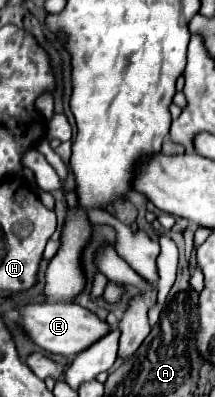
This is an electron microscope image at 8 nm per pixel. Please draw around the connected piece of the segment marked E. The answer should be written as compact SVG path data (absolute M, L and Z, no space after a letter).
M60 302L28 304L20 308L20 326L42 350L72 358L78 356L82 350L90 348L94 342L98 342L112 330L112 326L106 320L100 320L88 308L82 308L78 304L60 304Z

